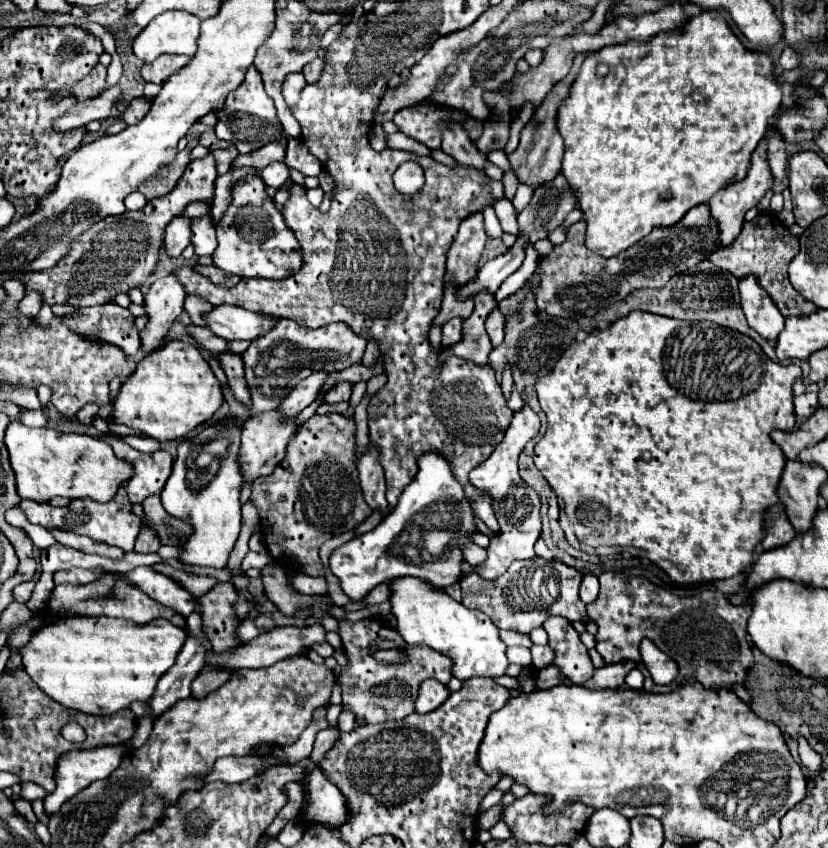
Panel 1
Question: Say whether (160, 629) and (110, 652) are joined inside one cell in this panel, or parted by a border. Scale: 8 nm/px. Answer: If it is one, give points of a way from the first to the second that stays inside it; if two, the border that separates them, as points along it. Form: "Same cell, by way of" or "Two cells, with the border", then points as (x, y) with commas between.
Same cell, by way of (135, 637)

